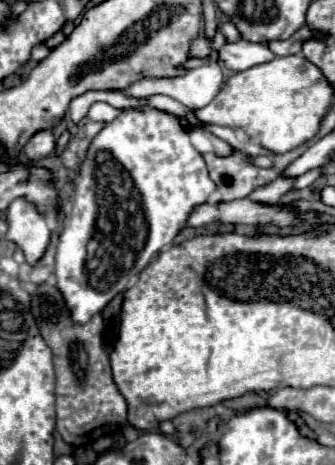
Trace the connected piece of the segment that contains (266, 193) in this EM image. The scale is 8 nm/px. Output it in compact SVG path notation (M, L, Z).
M279 177L279 179L271 181L271 183L263 185L263 187L253 189L247 199L251 199L251 201L265 201L265 203L279 203L279 199L291 189L293 181L295 181L295 179Z

